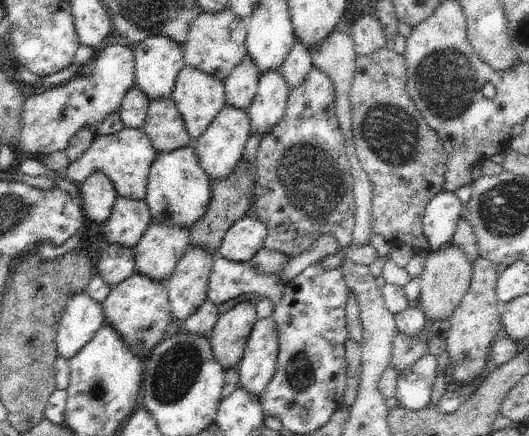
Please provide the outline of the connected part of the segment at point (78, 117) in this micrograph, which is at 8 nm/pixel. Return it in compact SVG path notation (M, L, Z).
M109 45L98 52L91 75L79 75L67 83L36 93L23 103L23 127L17 151L21 155L51 155L63 151L83 127L96 132L107 115L119 111L125 93L133 87L135 58L132 48Z

